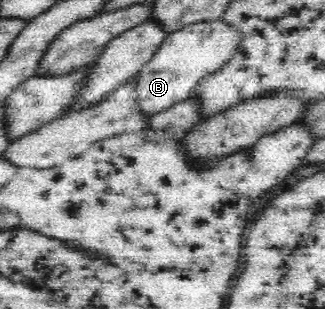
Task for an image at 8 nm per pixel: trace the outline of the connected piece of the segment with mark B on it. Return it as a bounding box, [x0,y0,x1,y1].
[134,19,242,115]

